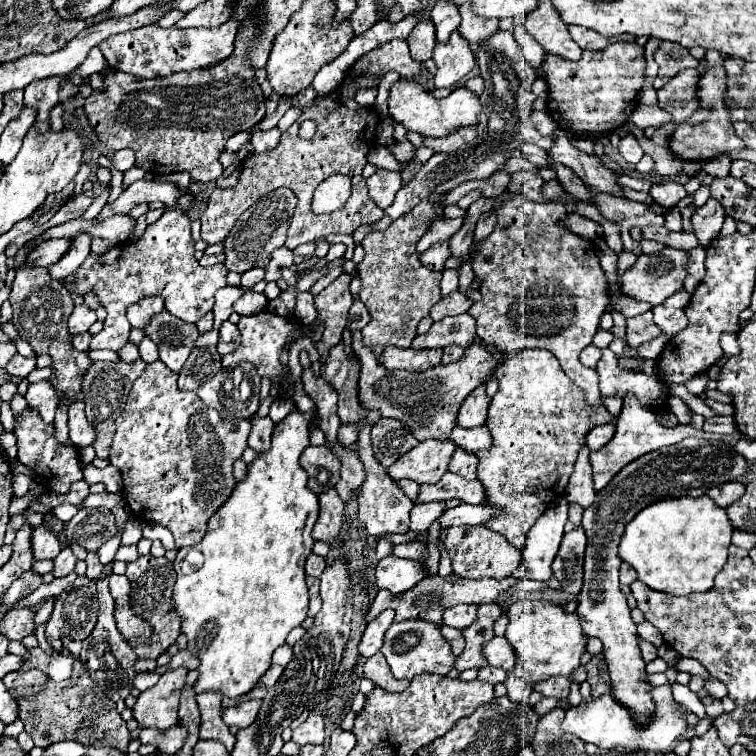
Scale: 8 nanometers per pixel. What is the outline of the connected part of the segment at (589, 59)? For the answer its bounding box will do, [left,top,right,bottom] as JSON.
[539,42,645,134]

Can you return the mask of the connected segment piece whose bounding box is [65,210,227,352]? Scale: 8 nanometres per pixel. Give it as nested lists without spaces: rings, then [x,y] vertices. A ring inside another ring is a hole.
[[[165,210],[165,214],[155,222],[149,224],[143,232],[143,236],[139,240],[127,242],[125,246],[115,246],[105,254],[95,254],[91,252],[87,256],[87,260],[77,268],[73,282],[65,282],[65,288],[71,294],[93,294],[99,304],[107,310],[107,318],[105,318],[105,326],[99,334],[93,336],[89,350],[101,350],[101,348],[109,348],[109,350],[121,350],[127,342],[129,342],[129,320],[127,320],[127,308],[135,302],[139,302],[145,296],[159,296],[165,300],[165,308],[181,318],[187,324],[197,324],[199,318],[203,318],[211,308],[213,308],[213,296],[219,288],[223,288],[227,284],[225,276],[227,276],[227,268],[223,264],[215,264],[211,270],[201,268],[199,262],[193,258],[195,254],[195,244],[191,240],[191,220],[187,218],[185,212],[179,210]]]

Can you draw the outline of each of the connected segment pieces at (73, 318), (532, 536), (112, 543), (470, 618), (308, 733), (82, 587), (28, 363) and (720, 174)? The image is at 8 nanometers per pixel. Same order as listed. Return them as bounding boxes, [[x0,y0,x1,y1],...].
[[69,304,97,336],[513,498,567,580],[98,536,121,566],[443,604,477,630],[293,712,325,746],[45,576,97,642],[5,354,35,378],[703,154,731,178]]

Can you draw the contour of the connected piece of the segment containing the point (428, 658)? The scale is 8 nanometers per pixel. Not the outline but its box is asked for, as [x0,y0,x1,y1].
[379,620,455,680]

